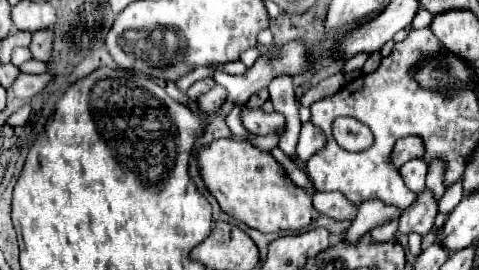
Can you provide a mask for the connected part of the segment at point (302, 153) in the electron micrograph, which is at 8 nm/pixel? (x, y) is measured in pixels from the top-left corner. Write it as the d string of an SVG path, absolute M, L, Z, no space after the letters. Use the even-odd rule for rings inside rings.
M310 122L302 124L302 130L298 136L298 146L296 146L296 154L298 154L300 162L308 162L308 158L324 146L324 140L326 140L326 136L324 136L324 132L320 132L320 128L316 128Z

